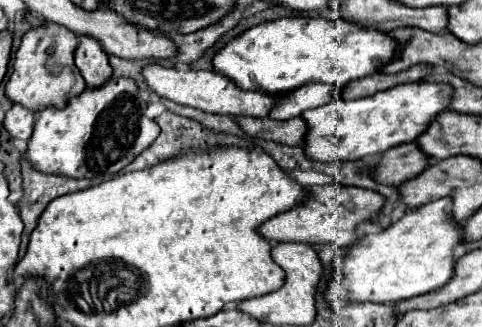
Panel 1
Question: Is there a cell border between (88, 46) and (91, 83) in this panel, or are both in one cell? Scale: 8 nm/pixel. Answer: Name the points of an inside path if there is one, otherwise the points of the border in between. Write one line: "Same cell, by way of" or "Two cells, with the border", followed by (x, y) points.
Same cell, by way of (99, 55)

